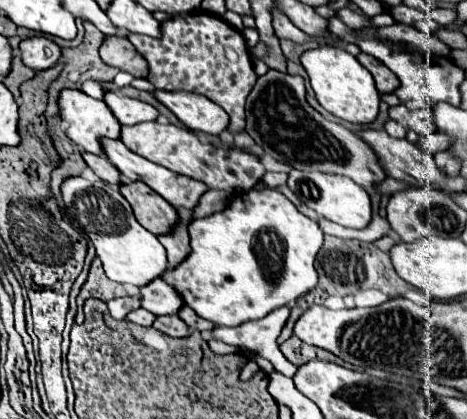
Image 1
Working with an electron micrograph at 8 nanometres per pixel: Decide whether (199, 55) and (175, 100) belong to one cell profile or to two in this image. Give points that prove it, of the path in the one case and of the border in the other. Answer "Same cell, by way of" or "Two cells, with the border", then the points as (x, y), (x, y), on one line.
Two cells, with the border (156, 90), (186, 91), (196, 93), (198, 96), (208, 97), (213, 103), (220, 105), (229, 114), (230, 125), (227, 131)

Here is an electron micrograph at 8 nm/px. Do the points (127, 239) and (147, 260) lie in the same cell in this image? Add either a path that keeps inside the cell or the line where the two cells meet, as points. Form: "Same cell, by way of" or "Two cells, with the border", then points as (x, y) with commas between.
Same cell, by way of (138, 250)

